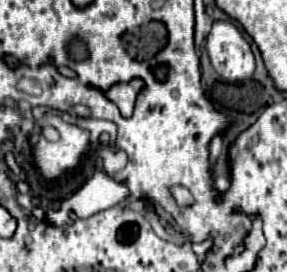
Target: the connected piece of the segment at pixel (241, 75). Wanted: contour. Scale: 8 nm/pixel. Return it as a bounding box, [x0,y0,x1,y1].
[207,21,256,83]

